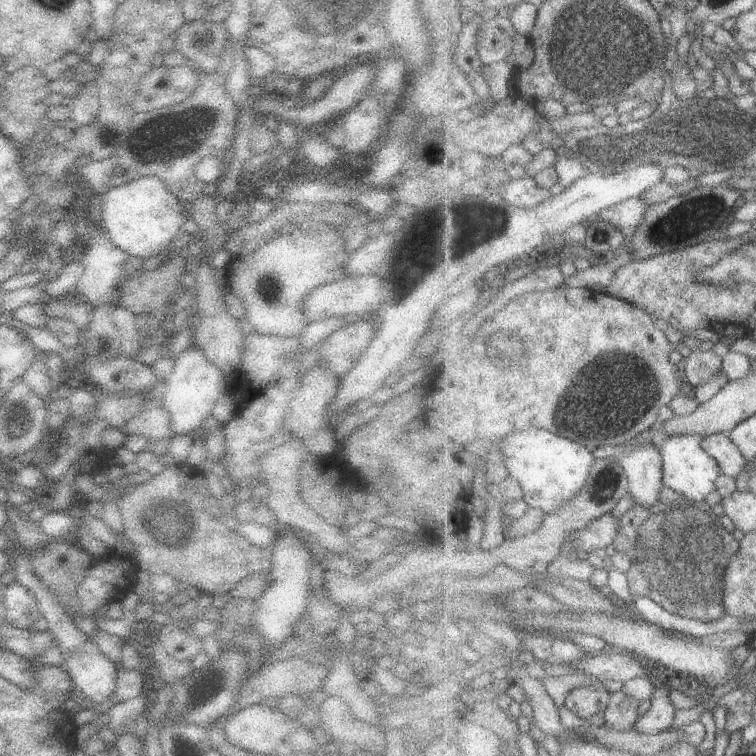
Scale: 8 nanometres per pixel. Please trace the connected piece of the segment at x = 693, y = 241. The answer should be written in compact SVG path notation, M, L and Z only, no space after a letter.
M725 184L715 187L698 187L686 195L678 195L652 205L640 226L630 232L629 241L622 251L631 253L632 259L643 261L662 253L699 245L718 237L732 221L737 206L743 202L743 192Z

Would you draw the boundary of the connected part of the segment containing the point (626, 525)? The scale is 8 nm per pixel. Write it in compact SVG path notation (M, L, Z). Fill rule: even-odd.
M684 496L678 500L675 507L667 506L665 508L642 507L635 500L635 506L623 517L622 524L622 532L660 532L660 546L654 540L652 540L652 548L644 546L648 542L638 542L638 548L628 548L622 542L617 544L619 550L634 558L635 564L629 575L631 590L636 597L647 596L671 613L703 622L718 620L727 614L724 572L727 572L726 568L728 568L730 560L735 558L739 552L741 543L741 541L738 542L736 536L736 523L729 518L728 514L720 516L706 501L692 502L691 499ZM658 554L660 554L660 588L658 588Z

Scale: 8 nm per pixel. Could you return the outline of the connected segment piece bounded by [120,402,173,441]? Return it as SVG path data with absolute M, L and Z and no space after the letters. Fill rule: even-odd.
M153 402L140 414L133 416L126 424L123 424L121 430L126 436L145 436L147 439L158 440L164 436L172 436L172 427L170 424L170 415L162 406Z

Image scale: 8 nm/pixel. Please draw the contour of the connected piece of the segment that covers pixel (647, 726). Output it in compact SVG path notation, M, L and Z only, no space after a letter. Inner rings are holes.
M675 683L669 687L663 685L654 690L651 701L652 708L647 715L641 717L636 723L635 730L645 735L659 735L661 732L672 728L676 722L676 714L679 709L672 704L670 691L676 687Z

